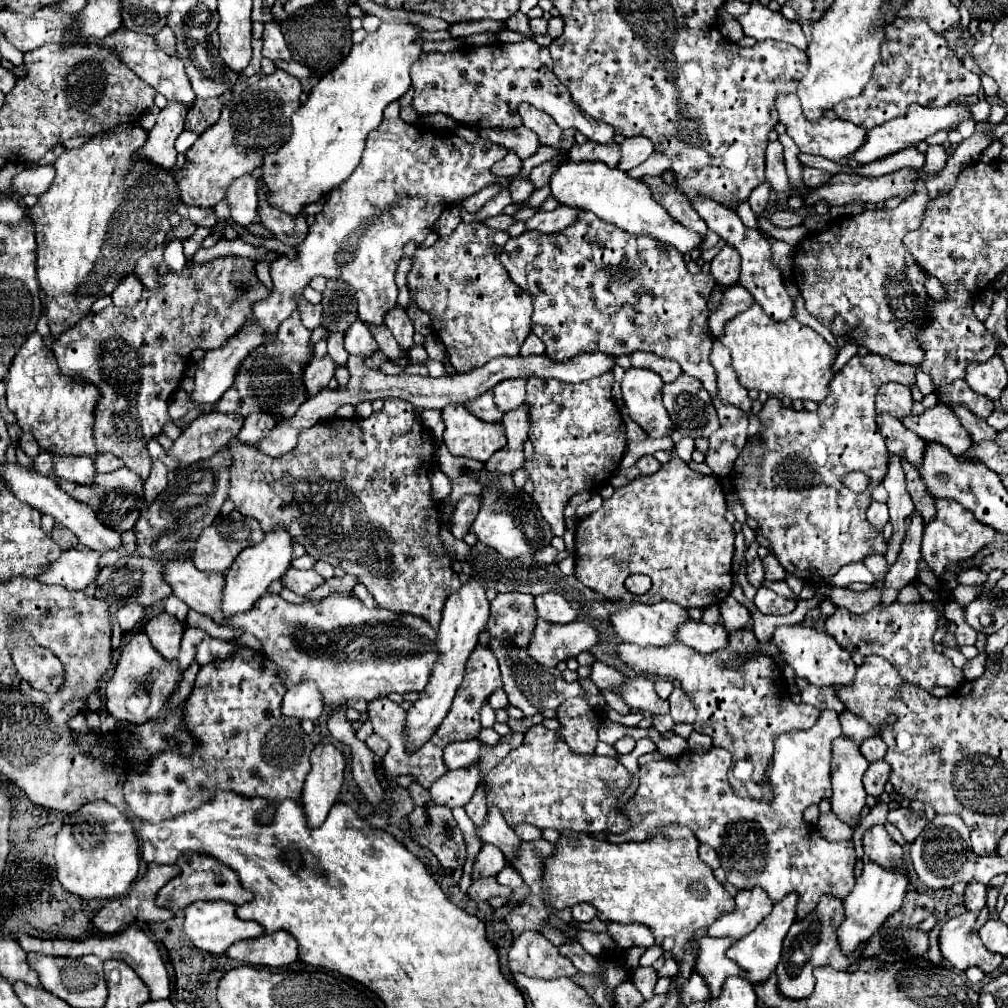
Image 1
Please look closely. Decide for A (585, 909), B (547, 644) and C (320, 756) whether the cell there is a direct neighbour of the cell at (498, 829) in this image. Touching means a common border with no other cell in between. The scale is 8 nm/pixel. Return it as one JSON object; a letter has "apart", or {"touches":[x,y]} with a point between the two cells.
{"A":"apart","B":"apart","C":"apart"}

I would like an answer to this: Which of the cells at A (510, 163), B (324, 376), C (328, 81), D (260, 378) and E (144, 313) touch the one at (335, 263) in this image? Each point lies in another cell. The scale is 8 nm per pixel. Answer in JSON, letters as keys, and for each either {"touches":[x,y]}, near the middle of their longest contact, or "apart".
{"A":{"touches":[493,166]},"B":"apart","C":{"touches":[365,146]},"D":{"touches":[252,351]},"E":{"touches":[242,323]}}

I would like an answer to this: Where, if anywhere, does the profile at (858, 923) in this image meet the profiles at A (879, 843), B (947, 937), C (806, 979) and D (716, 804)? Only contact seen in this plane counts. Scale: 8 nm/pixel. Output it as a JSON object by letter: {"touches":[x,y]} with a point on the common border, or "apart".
{"A":{"touches":[888,868]},"B":"apart","C":{"touches":[837,934]},"D":{"touches":[850,891]}}

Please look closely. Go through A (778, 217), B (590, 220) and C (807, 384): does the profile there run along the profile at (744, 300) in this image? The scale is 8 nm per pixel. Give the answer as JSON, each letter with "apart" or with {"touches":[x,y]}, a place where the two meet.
{"A":"apart","B":{"touches":[708,327]},"C":{"touches":[734,317]}}

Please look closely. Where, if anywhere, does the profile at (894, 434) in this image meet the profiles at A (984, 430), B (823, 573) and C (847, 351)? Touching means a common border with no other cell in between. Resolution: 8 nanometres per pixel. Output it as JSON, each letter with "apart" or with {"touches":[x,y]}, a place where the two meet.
{"A":"apart","B":{"touches":[881,434]},"C":"apart"}

